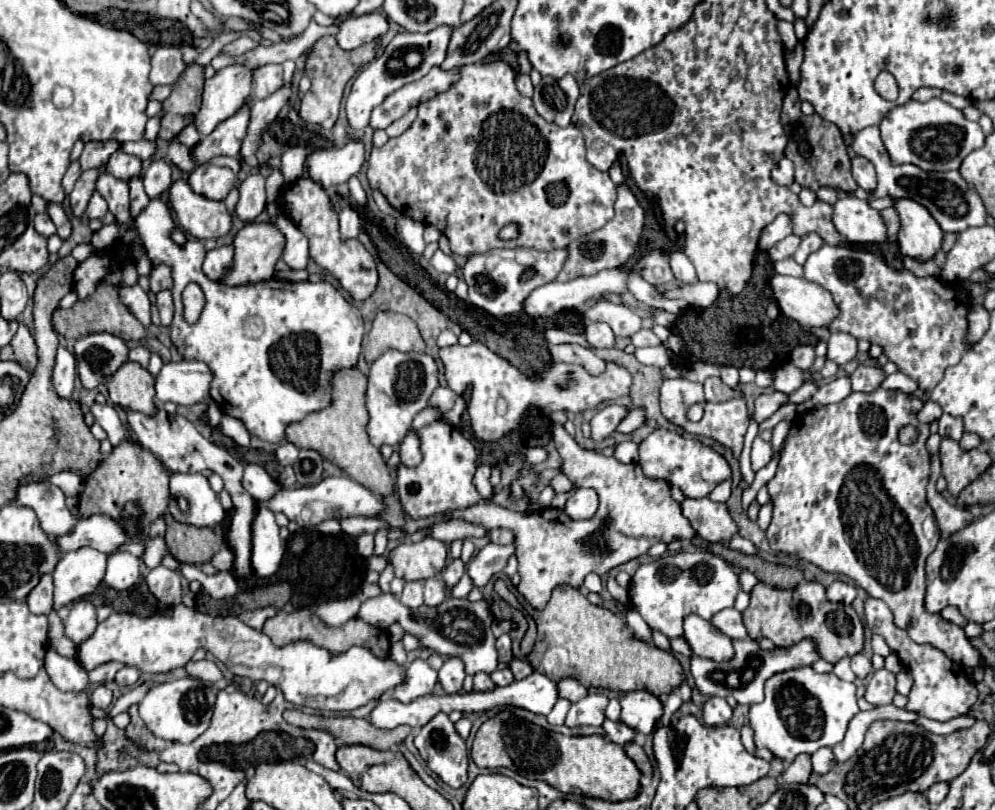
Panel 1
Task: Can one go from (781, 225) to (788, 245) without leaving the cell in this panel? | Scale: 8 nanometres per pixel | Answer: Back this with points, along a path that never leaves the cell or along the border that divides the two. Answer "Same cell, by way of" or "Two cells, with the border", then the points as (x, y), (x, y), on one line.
Two cells, with the border (766, 251), (769, 251), (777, 242), (793, 233)

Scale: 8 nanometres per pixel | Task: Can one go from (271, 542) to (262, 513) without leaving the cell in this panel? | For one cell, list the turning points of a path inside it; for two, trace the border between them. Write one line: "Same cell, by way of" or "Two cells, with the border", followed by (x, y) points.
Same cell, by way of (272, 539)

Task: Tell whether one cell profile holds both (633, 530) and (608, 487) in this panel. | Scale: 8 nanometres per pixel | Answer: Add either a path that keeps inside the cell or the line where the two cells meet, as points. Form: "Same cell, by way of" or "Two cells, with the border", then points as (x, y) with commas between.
Same cell, by way of (631, 508)

